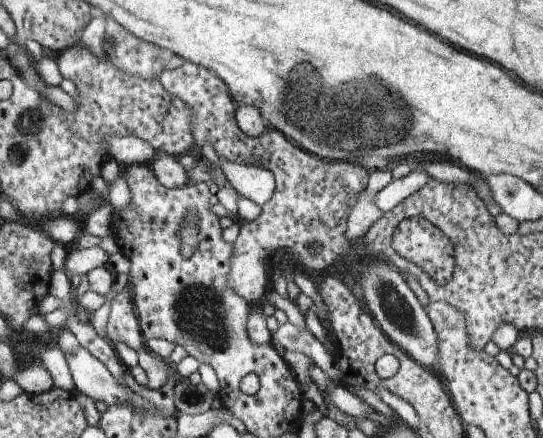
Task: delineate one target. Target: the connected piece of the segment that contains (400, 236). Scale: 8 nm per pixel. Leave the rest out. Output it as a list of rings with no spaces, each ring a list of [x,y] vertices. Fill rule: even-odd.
[[[423,216],[406,219],[394,233],[394,248],[399,255],[423,268],[440,286],[449,284],[457,269],[456,249],[449,236]]]

